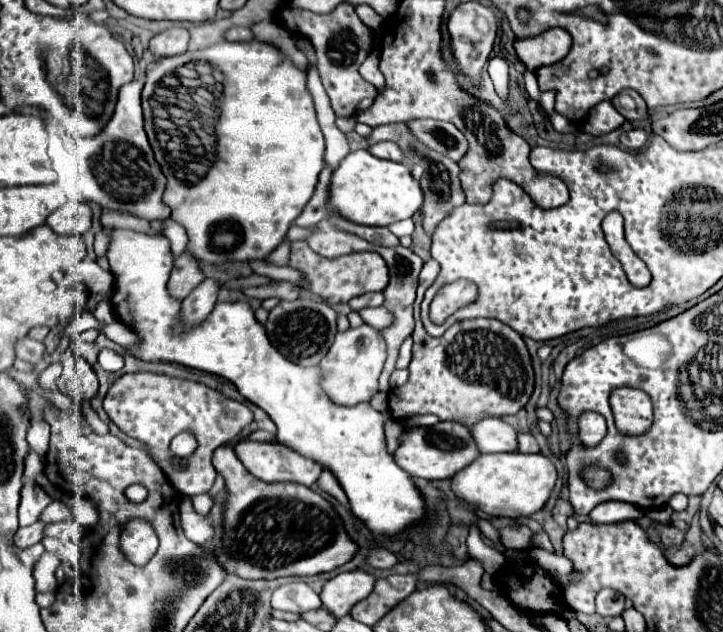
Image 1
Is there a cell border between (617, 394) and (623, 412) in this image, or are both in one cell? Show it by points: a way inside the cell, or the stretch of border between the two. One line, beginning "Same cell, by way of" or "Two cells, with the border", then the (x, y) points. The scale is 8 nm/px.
Same cell, by way of (622, 410)

